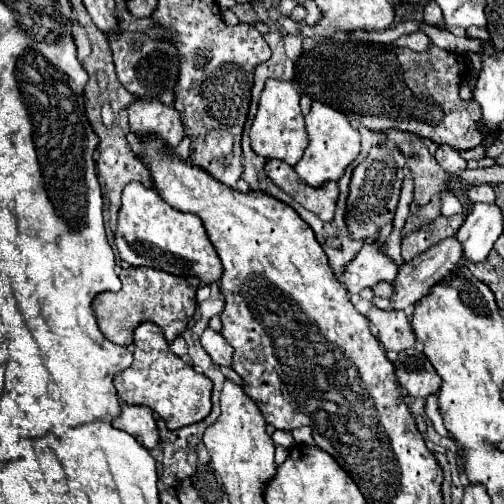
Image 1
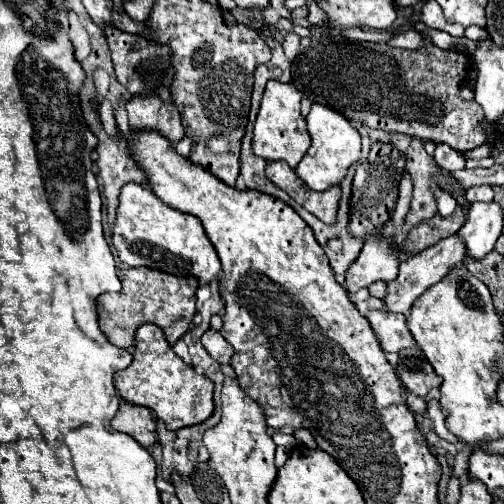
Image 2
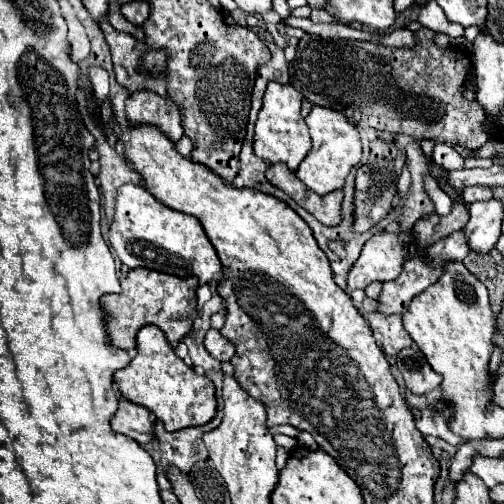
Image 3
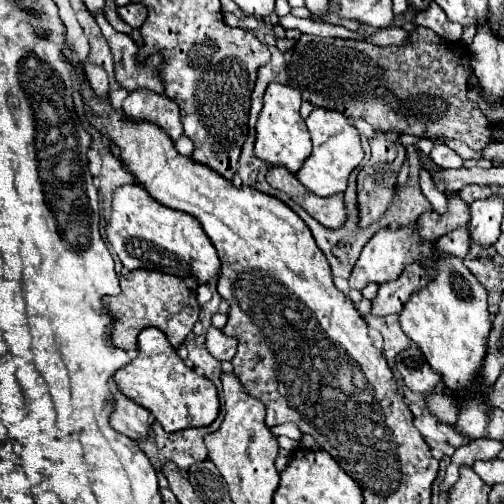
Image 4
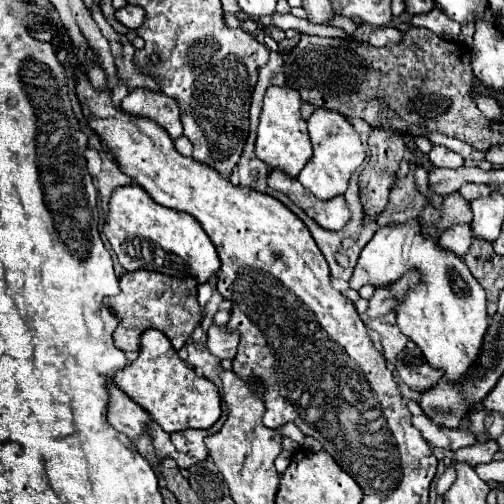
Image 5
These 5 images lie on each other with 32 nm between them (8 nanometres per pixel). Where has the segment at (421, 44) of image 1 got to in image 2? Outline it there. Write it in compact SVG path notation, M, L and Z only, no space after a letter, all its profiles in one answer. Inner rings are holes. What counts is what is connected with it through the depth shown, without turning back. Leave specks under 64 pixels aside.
M416 30L410 32L402 32L398 36L394 36L392 40L388 40L390 46L398 46L398 48L410 48L410 50L422 50L424 48L424 36Z

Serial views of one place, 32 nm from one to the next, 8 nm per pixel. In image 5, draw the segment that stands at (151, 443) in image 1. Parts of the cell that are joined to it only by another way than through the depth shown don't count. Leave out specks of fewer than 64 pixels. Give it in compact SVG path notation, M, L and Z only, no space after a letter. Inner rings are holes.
M110 384L110 406L108 406L108 422L114 430L126 434L128 438L138 438L146 432L150 422L148 412L144 412L134 400L130 400L120 388Z

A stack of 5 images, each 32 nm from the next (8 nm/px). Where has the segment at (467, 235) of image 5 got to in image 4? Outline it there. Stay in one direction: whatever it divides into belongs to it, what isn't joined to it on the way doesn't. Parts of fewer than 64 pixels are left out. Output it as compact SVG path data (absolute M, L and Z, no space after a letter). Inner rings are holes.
M458 228L458 230L450 232L450 236L444 236L444 240L438 240L434 244L434 250L436 250L438 256L456 256L456 258L462 260L470 250L468 230Z

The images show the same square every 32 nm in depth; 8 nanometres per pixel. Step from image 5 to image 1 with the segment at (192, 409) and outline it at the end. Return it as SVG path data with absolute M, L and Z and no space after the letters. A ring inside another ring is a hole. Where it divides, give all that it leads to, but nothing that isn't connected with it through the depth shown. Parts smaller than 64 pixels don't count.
M142 322L134 330L134 364L116 376L116 390L124 404L138 404L154 410L166 420L170 430L204 420L212 408L212 382L172 354L164 334L152 322Z

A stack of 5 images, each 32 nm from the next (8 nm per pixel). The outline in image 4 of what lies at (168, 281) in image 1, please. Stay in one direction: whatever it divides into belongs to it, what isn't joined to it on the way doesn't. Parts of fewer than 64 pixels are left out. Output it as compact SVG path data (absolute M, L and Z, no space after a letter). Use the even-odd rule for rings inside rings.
M132 270L120 276L120 288L122 292L118 296L102 298L102 304L112 318L112 344L116 348L136 348L136 336L146 326L160 328L174 348L178 348L188 338L200 314L200 306L196 302L196 278L184 280L154 270Z

